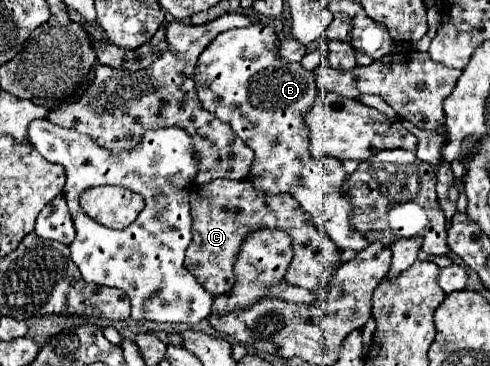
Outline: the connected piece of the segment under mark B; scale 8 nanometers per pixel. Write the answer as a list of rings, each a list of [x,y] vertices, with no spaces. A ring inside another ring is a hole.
[[[251,24],[249,28],[233,28],[219,34],[199,56],[195,64],[195,86],[197,96],[205,110],[215,114],[219,120],[231,124],[233,132],[255,152],[255,162],[251,166],[251,174],[247,176],[253,182],[259,194],[291,194],[301,210],[311,216],[315,226],[331,236],[335,246],[341,250],[363,250],[369,242],[349,226],[349,210],[351,204],[341,196],[341,182],[347,174],[341,168],[341,162],[336,158],[327,157],[317,161],[311,158],[307,150],[307,128],[303,126],[303,118],[309,106],[315,102],[319,94],[315,72],[301,68],[301,64],[289,64],[277,58],[279,40],[271,26]]]

